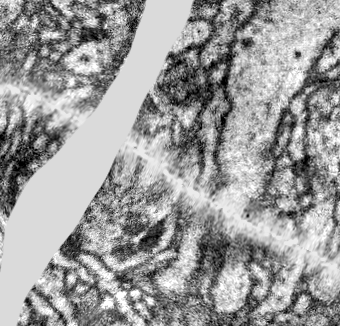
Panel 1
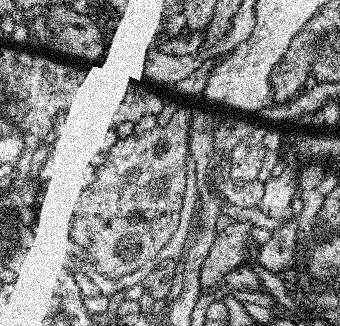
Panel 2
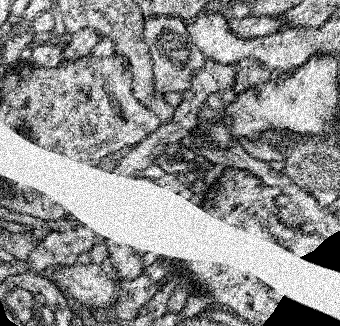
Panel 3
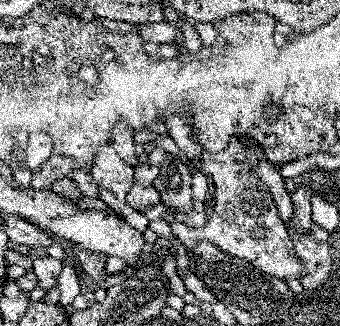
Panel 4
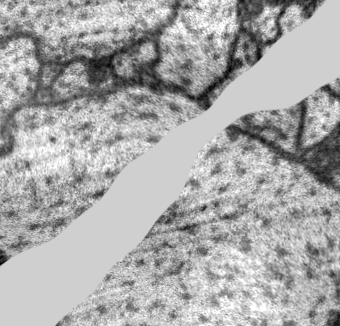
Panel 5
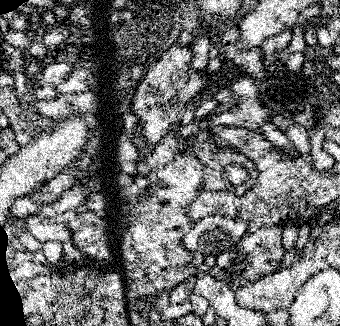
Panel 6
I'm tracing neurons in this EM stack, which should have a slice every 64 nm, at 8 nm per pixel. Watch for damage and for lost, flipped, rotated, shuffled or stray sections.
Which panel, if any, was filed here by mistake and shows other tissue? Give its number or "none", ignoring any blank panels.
5

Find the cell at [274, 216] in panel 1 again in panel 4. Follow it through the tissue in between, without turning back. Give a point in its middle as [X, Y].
[139, 199]

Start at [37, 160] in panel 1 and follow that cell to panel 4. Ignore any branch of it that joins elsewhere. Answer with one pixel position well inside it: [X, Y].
[245, 227]

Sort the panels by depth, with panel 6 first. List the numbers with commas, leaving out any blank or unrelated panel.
6, 4, 3, 2, 1

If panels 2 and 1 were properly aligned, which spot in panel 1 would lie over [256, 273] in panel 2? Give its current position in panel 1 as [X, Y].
[269, 292]

